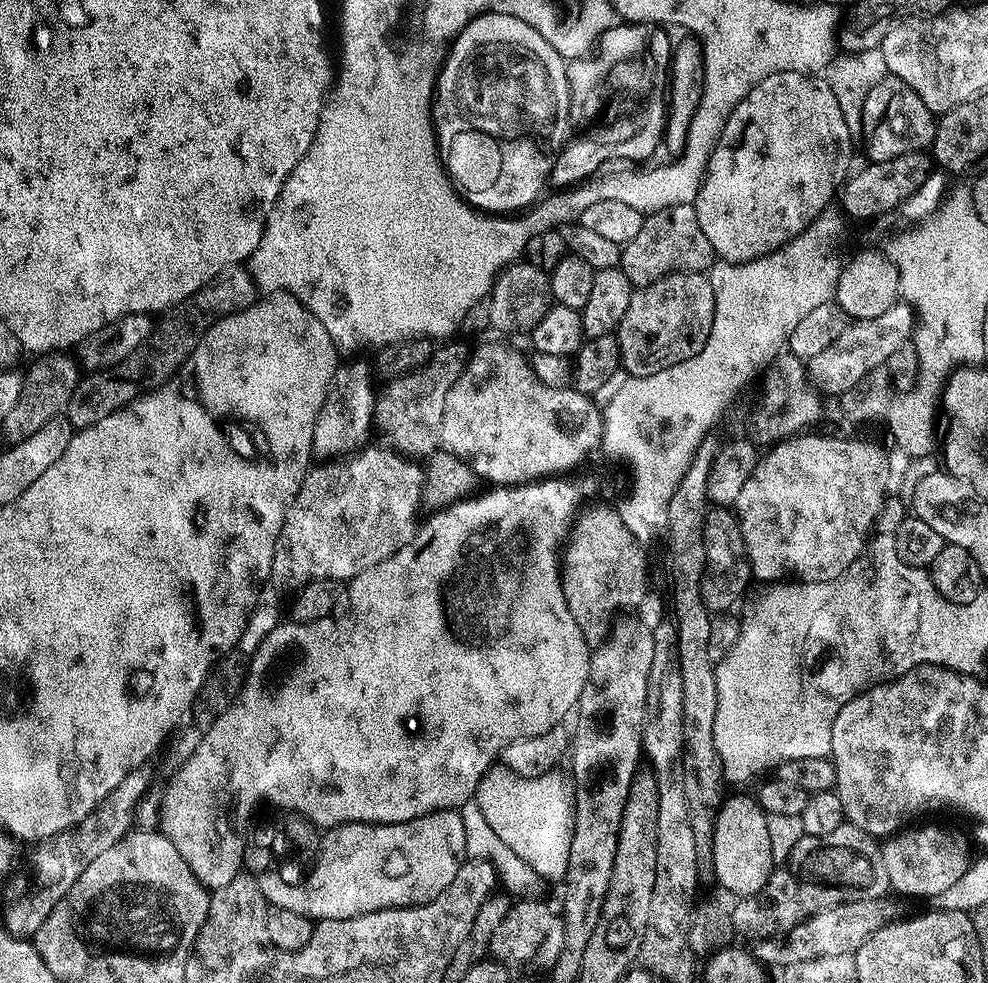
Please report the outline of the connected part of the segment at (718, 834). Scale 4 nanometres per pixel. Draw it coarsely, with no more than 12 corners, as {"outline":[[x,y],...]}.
{"outline":[[751,795],[716,813],[710,868],[739,898],[774,871],[766,813]]}

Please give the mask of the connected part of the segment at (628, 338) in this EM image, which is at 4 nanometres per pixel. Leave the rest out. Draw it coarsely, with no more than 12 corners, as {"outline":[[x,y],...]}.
{"outline":[[703,272],[636,288],[614,333],[620,368],[649,376],[710,338]]}

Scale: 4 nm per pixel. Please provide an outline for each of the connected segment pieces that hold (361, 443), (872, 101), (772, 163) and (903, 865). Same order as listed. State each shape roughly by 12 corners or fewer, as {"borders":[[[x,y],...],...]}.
{"borders":[[[360,358],[341,363],[316,415],[313,457],[369,443],[377,389]],[[902,78],[866,94],[869,161],[931,149],[937,117]],[[823,79],[734,106],[696,191],[721,261],[803,234],[849,136]],[[936,824],[883,841],[888,887],[929,898],[970,865],[968,840]]]}

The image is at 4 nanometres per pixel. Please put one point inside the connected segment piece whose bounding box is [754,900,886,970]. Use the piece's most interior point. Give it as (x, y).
(839, 930)

